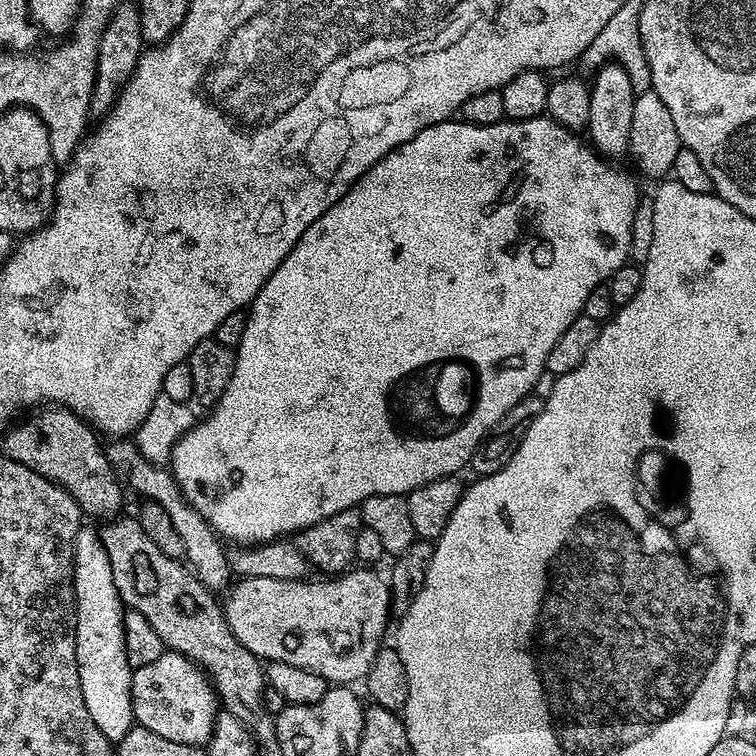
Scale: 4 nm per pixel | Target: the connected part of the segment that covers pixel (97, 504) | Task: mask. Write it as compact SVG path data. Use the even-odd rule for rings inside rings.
M59 406L41 407L32 415L36 414L37 416L32 416L21 424L13 423L7 429L9 432L4 436L3 455L34 469L42 474L42 478L65 488L74 498L74 502L78 502L85 517L119 517L126 488L121 477L120 480L116 477L117 469L108 460L107 451L102 444L100 448L101 437L92 425L75 416L70 409Z

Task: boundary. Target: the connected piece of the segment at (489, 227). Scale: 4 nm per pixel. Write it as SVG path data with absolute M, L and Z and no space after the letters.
M545 114L526 118L525 120L509 120L507 118L499 120L494 126L474 126L466 124L459 118L443 120L440 124L426 126L410 142L402 142L390 154L386 154L358 182L354 182L352 189L346 193L342 199L322 218L310 222L306 226L306 234L298 238L298 242L286 254L286 258L270 274L266 286L258 290L258 294L252 299L250 307L247 309L248 321L242 333L241 342L234 348L236 354L236 365L234 366L234 378L230 378L230 386L222 394L218 403L211 405L208 417L204 421L194 423L184 436L177 441L172 448L170 471L172 477L176 479L177 486L182 490L182 494L187 498L188 504L194 506L200 517L215 530L216 535L225 541L233 540L236 546L255 546L266 544L269 540L278 540L291 537L298 534L306 526L314 526L314 522L322 522L322 518L330 518L330 514L338 514L347 508L357 507L363 500L370 498L374 494L394 494L395 496L407 497L408 493L413 492L418 486L426 486L426 482L434 482L443 476L456 476L459 468L469 463L472 456L476 453L476 447L484 441L485 436L491 432L494 425L504 417L507 412L522 398L526 398L535 389L540 375L546 371L544 363L550 354L550 349L554 347L554 342L562 338L562 333L566 331L566 326L574 322L584 310L586 298L590 298L590 290L601 287L611 276L614 270L618 270L622 265L629 263L630 256L628 251L632 248L632 227L636 224L636 207L640 204L640 192L636 189L636 184L624 172L619 172L615 168L615 163L609 162L601 156L595 148L587 143L580 144L581 137L577 133L564 128L561 124Z

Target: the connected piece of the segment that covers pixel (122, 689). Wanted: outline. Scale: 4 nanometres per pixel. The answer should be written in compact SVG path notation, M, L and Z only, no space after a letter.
M88 526L76 535L76 553L72 556L72 585L76 591L76 657L82 698L94 726L106 738L119 742L134 726L132 718L132 673L126 658L124 613L126 605L114 586L110 558L100 541L101 533Z

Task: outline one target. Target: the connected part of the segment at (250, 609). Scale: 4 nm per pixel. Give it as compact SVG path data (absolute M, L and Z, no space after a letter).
M356 566L331 578L316 579L320 580L257 576L237 579L227 589L228 597L222 600L224 617L234 638L238 638L238 642L242 642L242 646L246 646L246 650L261 662L290 662L290 666L302 666L306 670L314 670L314 674L322 674L329 685L355 685L355 680L363 681L367 677L370 662L374 662L385 643L384 631L388 628L388 616L392 612L392 590L387 579L368 566Z

